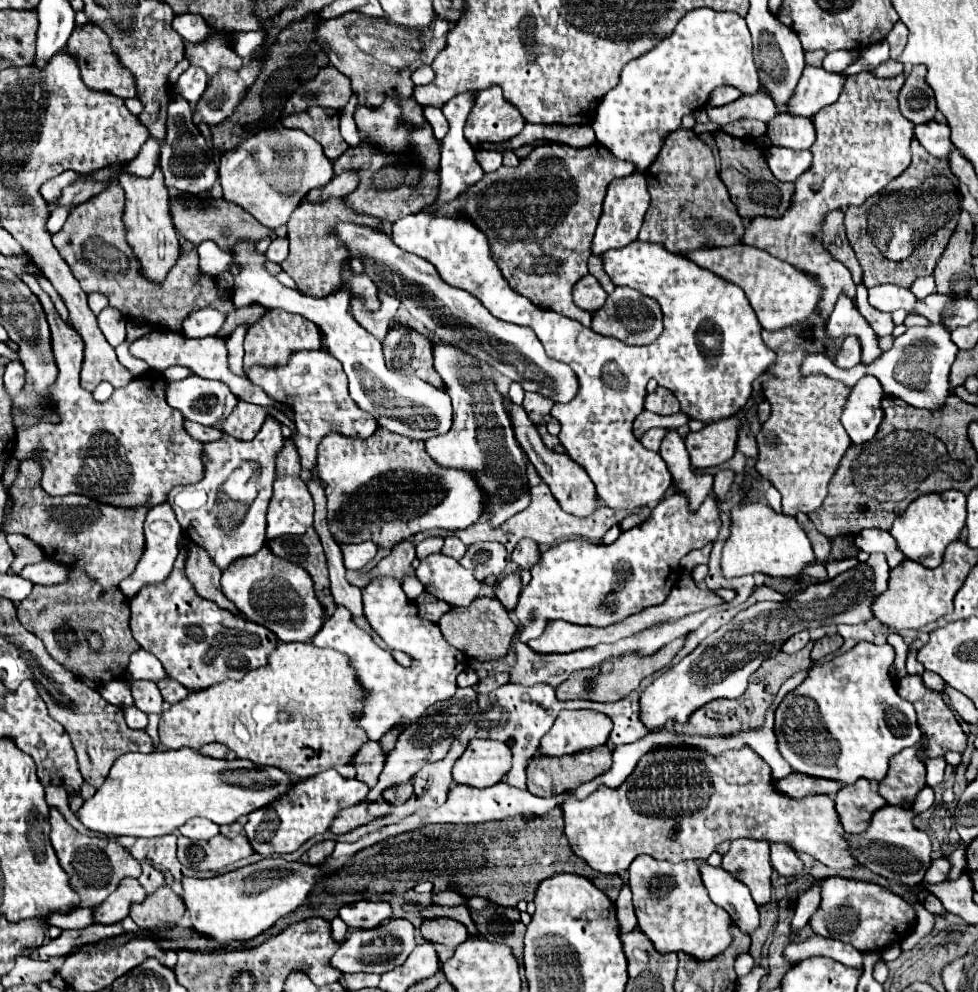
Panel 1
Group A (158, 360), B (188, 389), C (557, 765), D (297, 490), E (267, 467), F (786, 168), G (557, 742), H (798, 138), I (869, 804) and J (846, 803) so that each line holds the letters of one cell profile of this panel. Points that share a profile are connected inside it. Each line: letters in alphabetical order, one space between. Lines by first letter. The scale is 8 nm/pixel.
A
B
C
D
E
F
G
H
I J

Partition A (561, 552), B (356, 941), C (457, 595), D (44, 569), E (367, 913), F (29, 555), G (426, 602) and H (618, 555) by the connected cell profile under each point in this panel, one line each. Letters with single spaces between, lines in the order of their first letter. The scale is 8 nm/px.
A H
B
C
D
E
F
G

